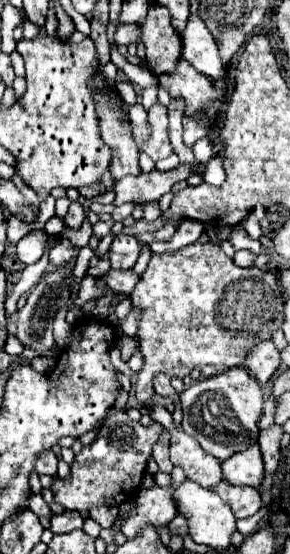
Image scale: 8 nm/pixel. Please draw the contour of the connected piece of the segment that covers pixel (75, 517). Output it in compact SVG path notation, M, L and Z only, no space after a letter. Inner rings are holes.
M67 510L65 514L59 514L59 516L51 518L51 532L67 534L71 530L83 528L83 522L85 522L85 518L81 514L77 514L75 510Z

